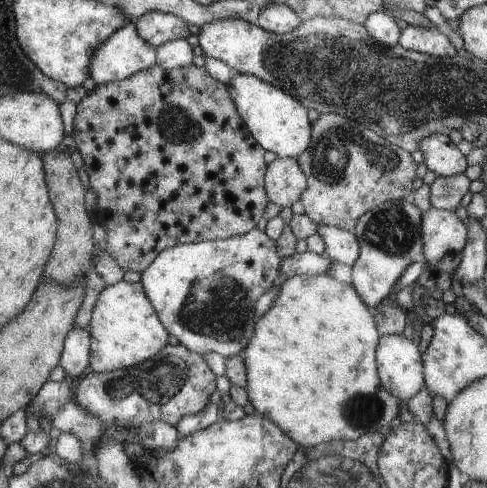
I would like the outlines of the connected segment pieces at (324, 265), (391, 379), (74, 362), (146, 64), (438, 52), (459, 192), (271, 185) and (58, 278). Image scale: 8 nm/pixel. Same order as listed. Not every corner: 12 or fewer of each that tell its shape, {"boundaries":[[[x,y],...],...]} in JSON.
{"boundaries":[[[311,251],[282,259],[281,274],[326,274],[332,261]],[[379,338],[381,385],[403,406],[423,387],[419,350]],[[88,328],[68,332],[58,365],[73,378],[90,363]],[[133,22],[112,32],[91,58],[97,85],[152,67],[156,47]],[[405,25],[401,48],[433,57],[456,51],[440,28]],[[438,176],[429,186],[429,206],[458,210],[470,180]],[[294,157],[267,165],[265,192],[280,208],[291,206],[307,177]],[[65,150],[42,153],[56,216],[46,279],[83,278],[93,248],[83,186]]]}

